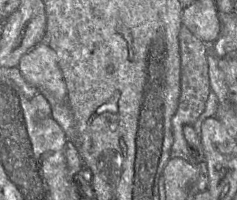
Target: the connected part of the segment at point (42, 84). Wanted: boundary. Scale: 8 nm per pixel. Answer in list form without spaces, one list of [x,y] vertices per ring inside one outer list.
[[[45,41],[24,54],[18,65],[25,80],[40,90],[50,92],[58,101],[67,101],[67,87],[56,53]]]

